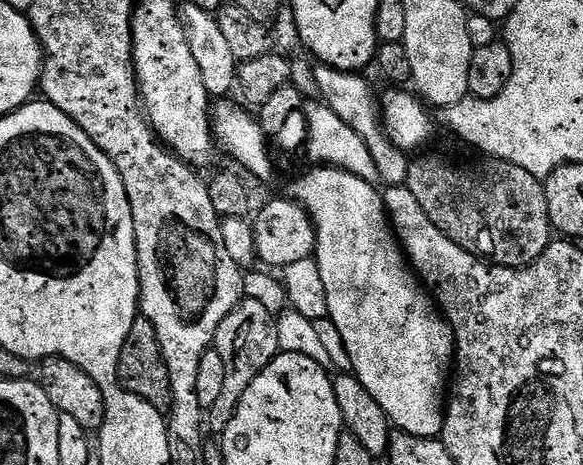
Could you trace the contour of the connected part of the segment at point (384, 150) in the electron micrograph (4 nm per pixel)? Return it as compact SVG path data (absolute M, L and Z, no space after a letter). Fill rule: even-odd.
M316 64L315 85L319 88L318 96L322 102L332 109L333 114L345 121L365 141L366 147L372 152L373 162L377 165L379 180L384 186L401 185L405 181L404 150L398 149L390 140L384 123L381 120L381 105L377 93L371 90L369 82L359 73L342 73L328 65Z

